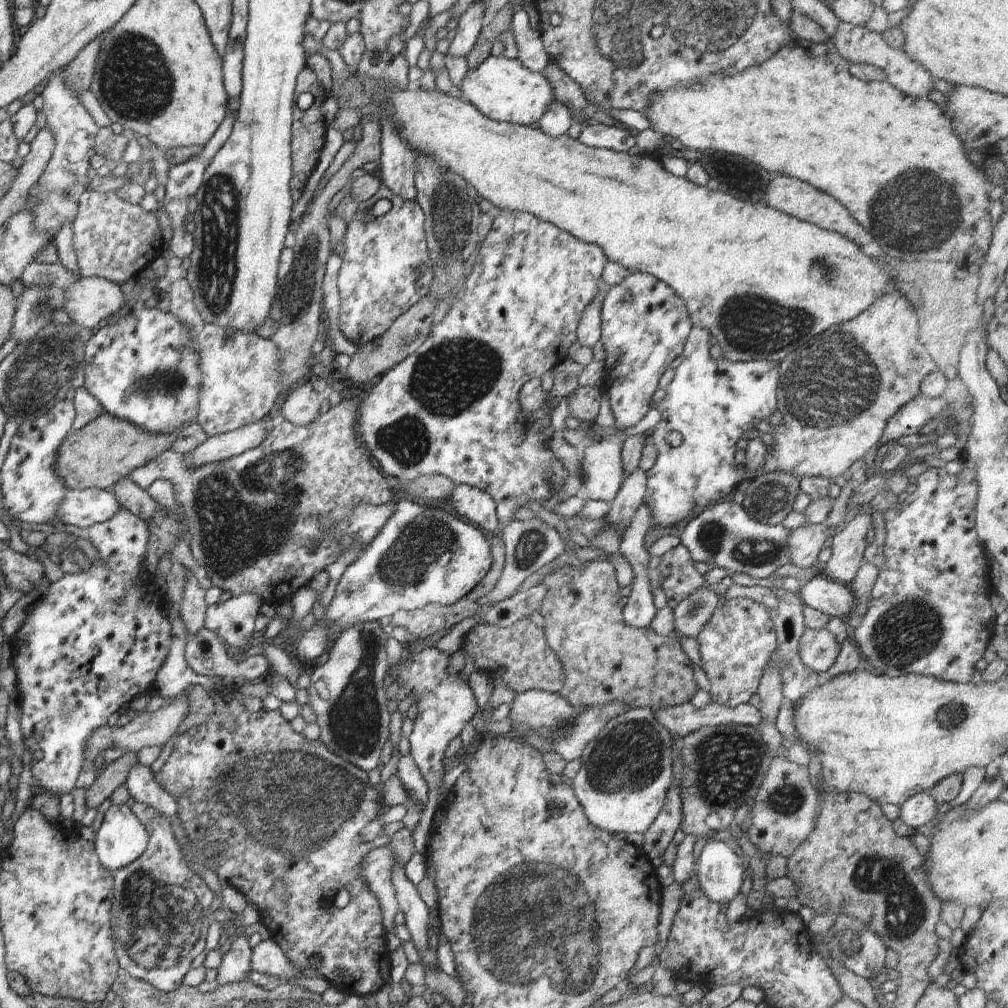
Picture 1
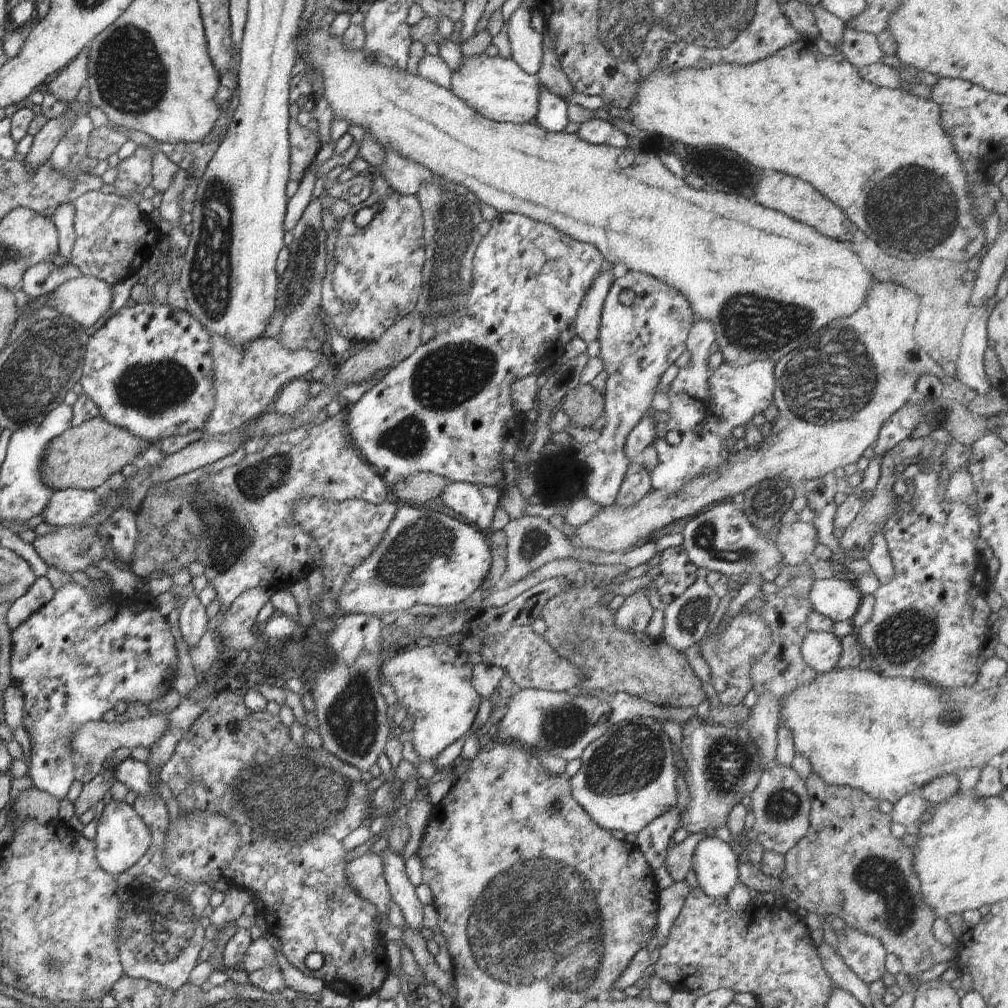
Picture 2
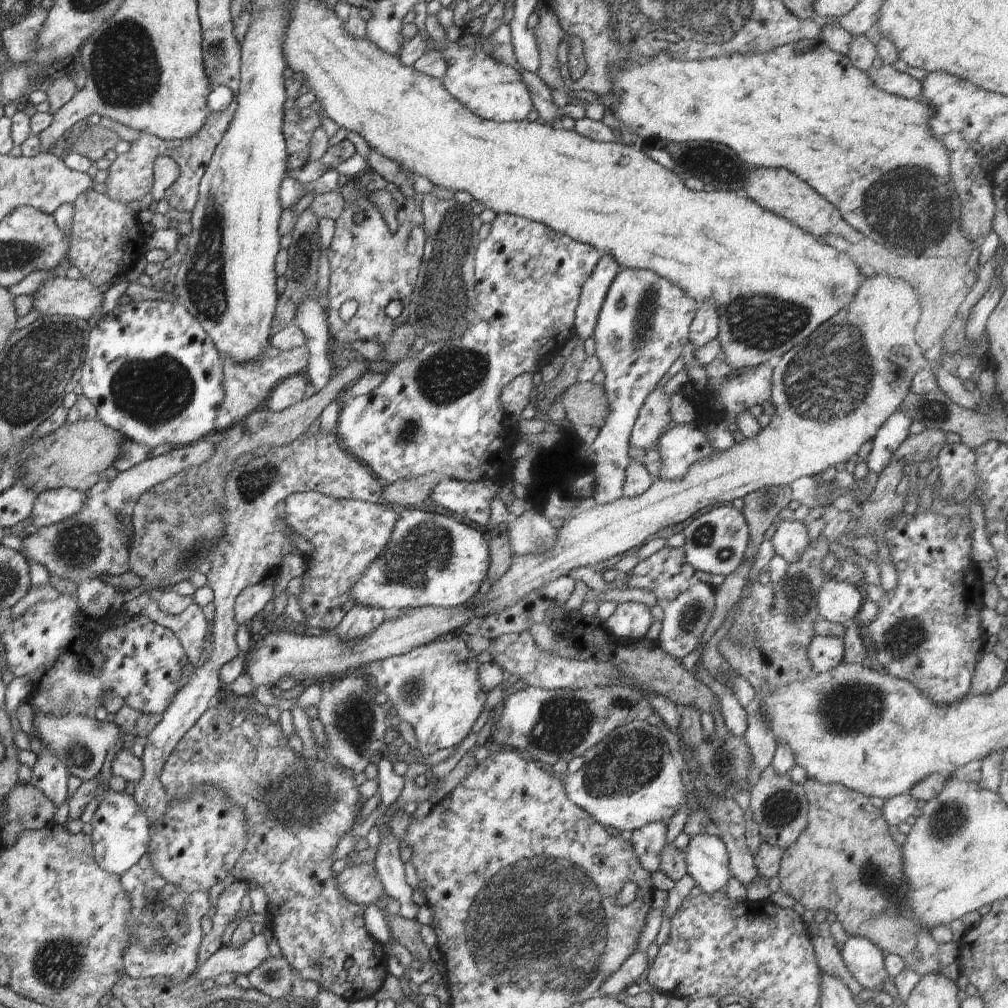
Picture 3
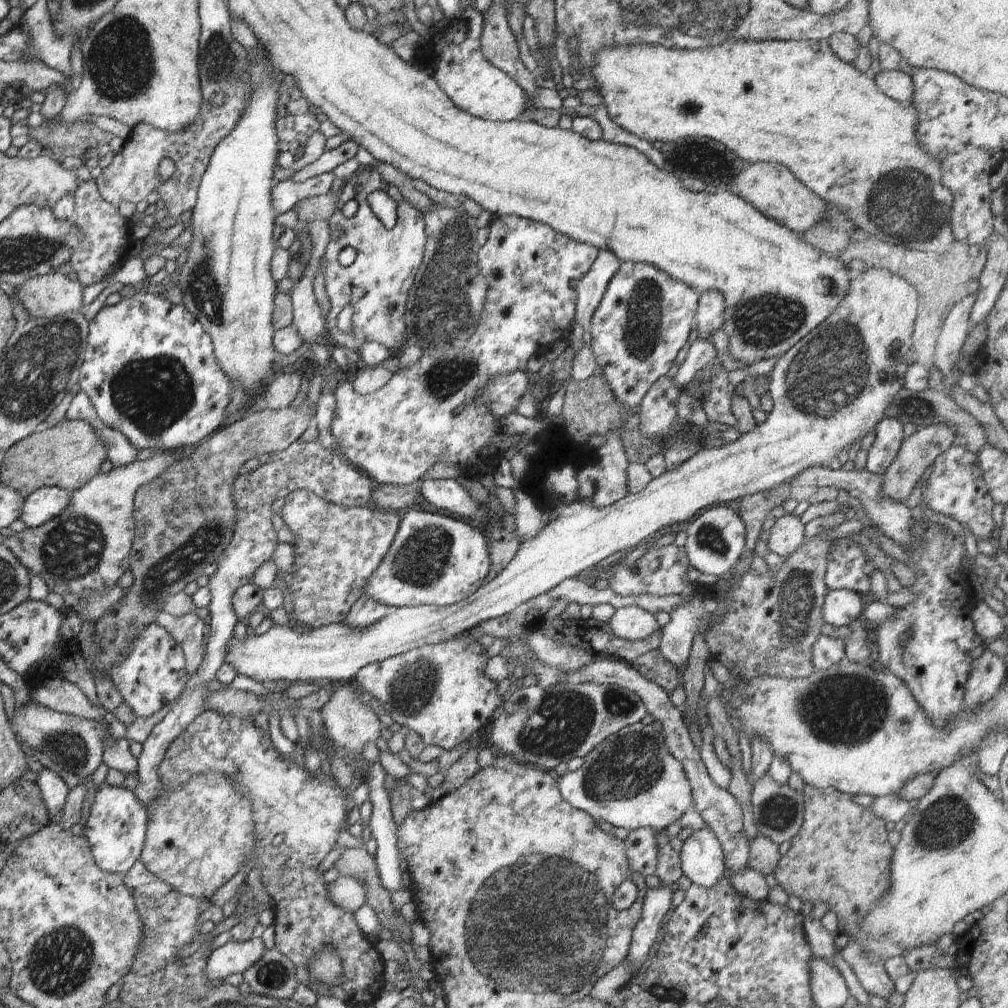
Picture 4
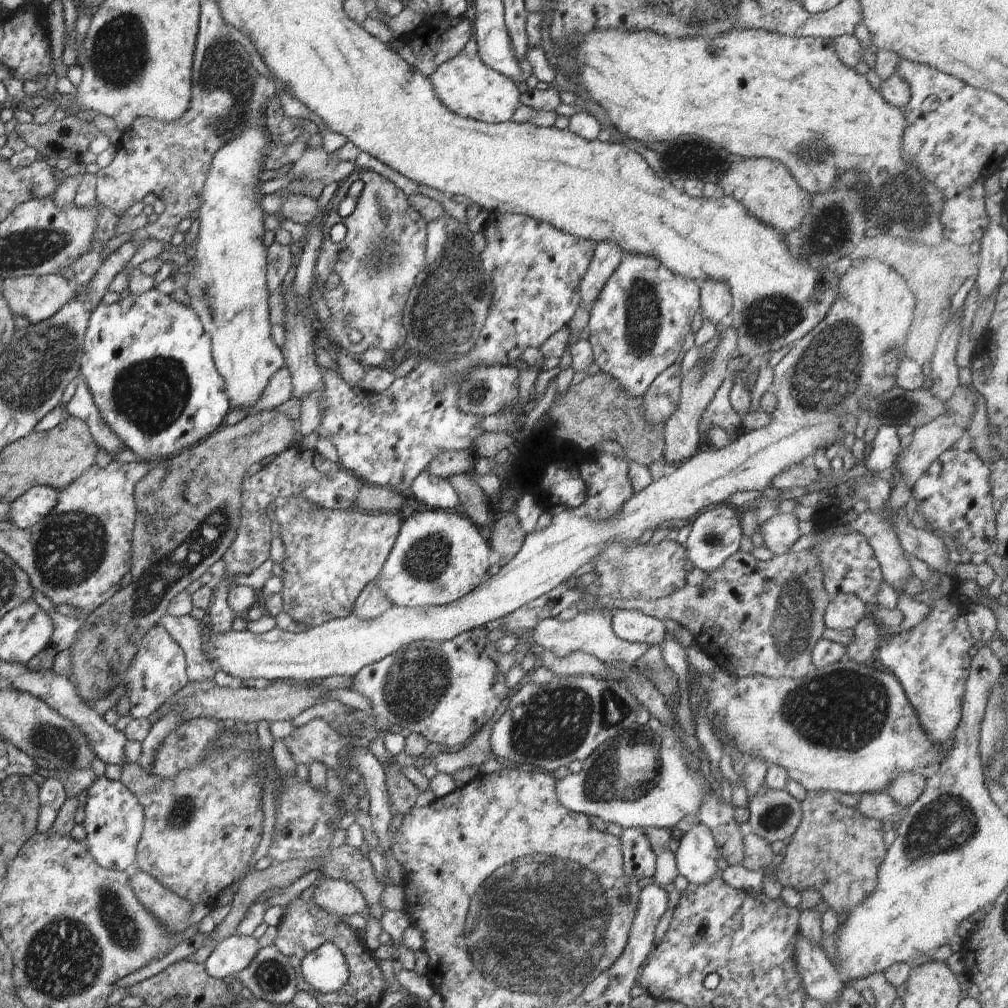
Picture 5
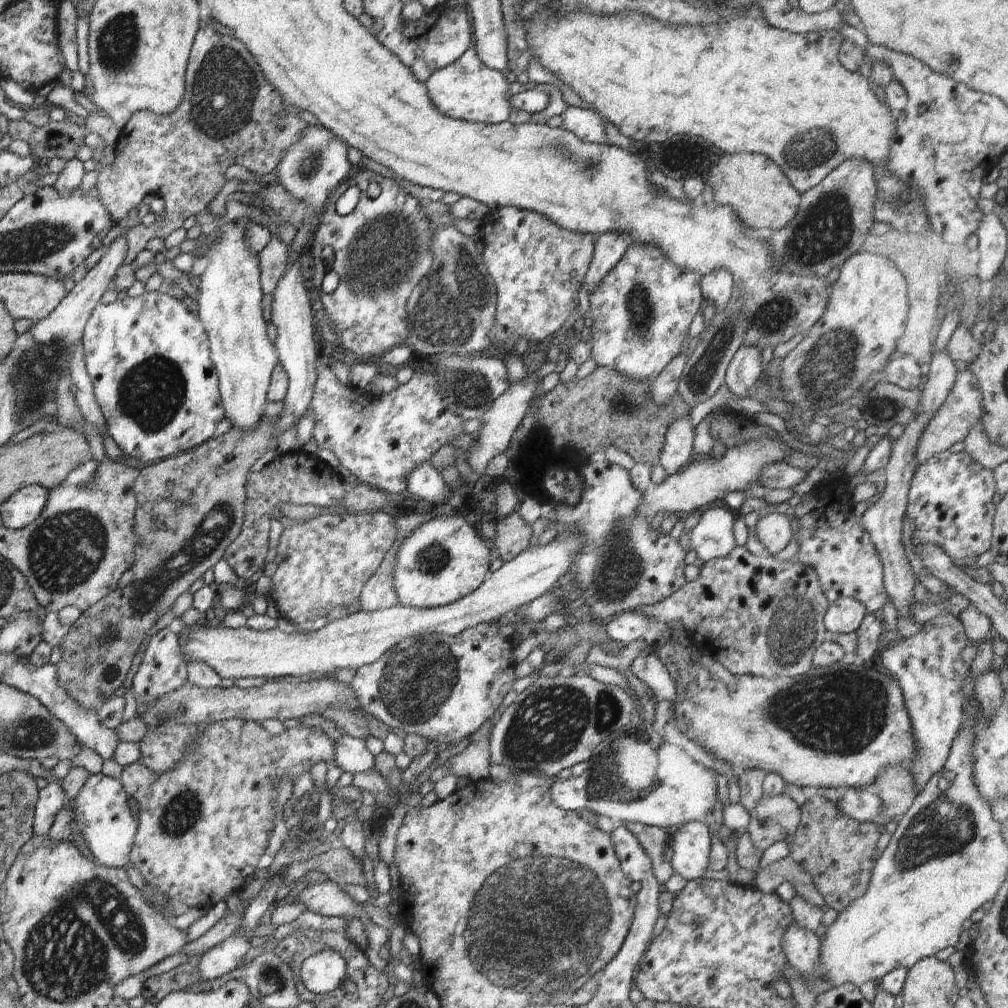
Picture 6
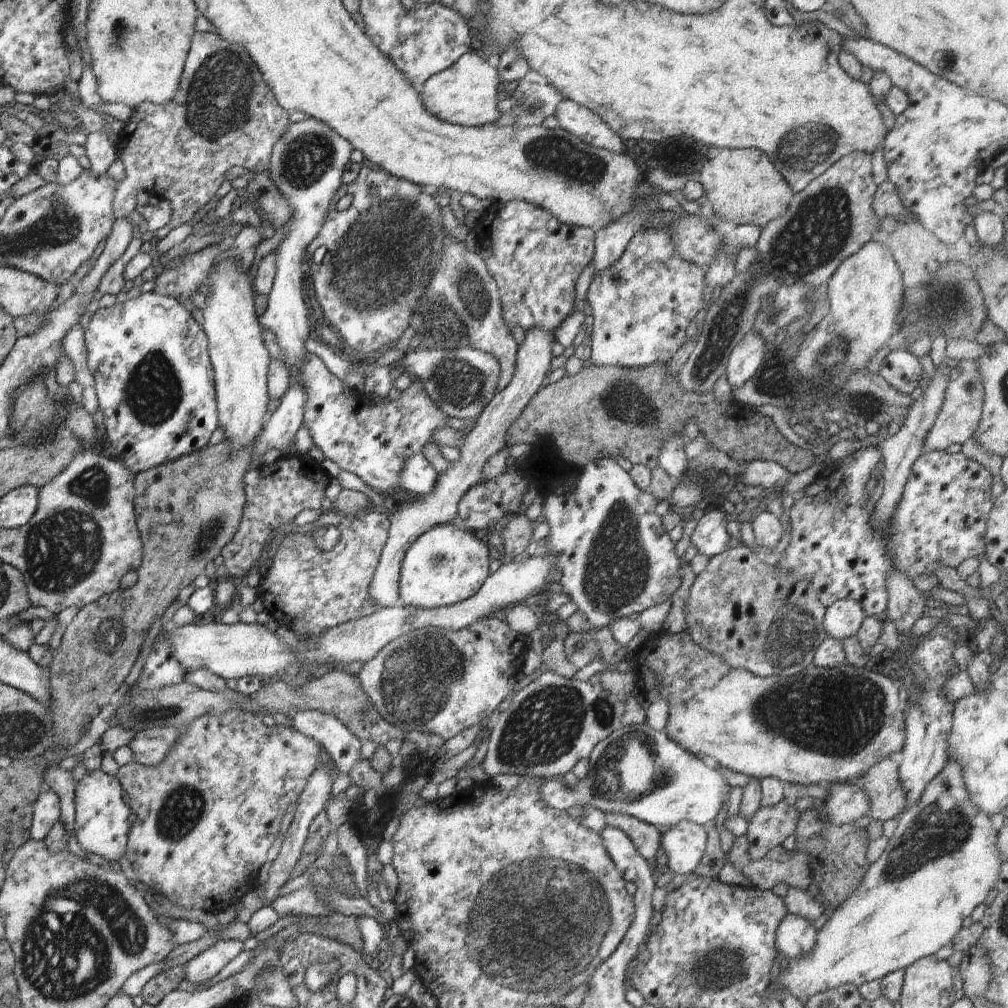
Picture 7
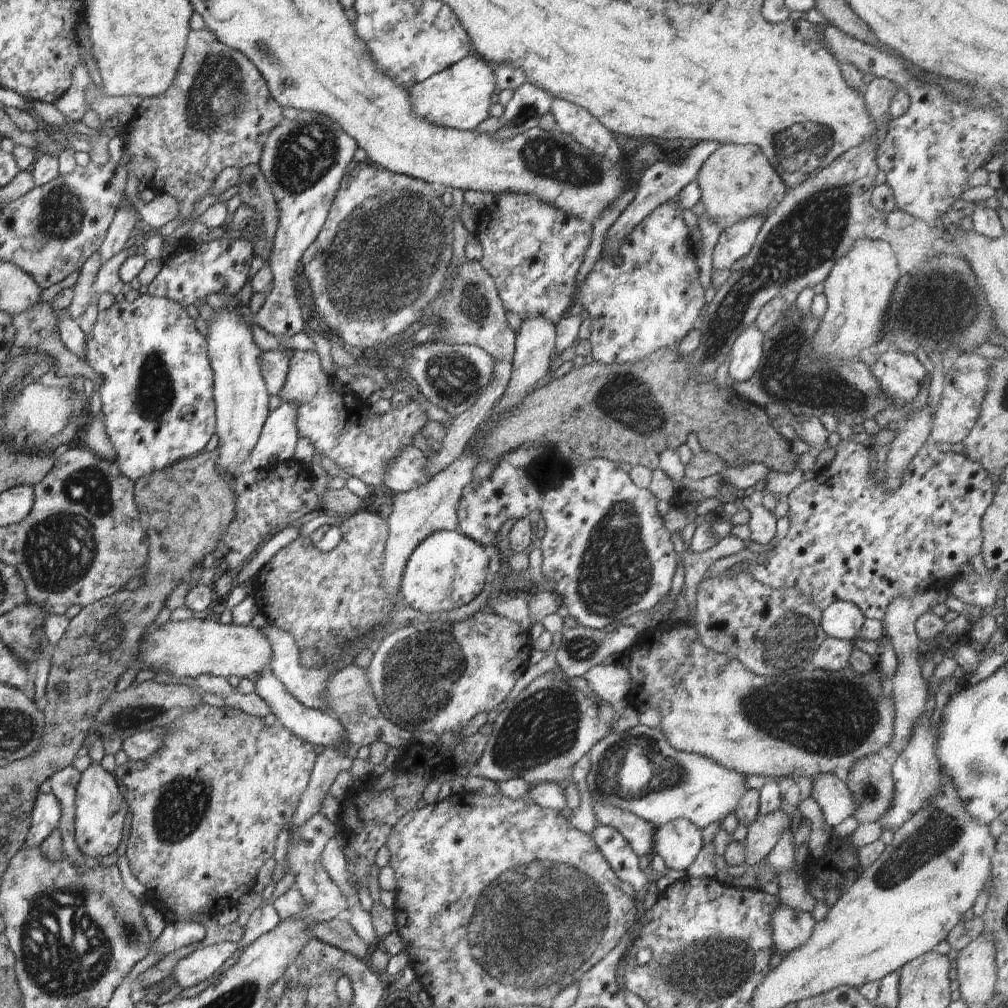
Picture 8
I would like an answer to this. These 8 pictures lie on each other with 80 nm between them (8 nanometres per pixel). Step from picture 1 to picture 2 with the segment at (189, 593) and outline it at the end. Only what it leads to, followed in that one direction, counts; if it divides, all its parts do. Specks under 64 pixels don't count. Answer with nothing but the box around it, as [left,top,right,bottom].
[178,590,208,649]

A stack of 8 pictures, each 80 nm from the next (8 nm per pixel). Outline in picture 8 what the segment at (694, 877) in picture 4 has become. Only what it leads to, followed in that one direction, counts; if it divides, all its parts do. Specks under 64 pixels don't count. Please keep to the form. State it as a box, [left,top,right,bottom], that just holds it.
[652,819,702,872]

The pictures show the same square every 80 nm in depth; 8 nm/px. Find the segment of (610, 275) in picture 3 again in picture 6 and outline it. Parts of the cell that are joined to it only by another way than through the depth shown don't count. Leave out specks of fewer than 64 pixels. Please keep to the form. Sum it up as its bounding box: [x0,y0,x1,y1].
[584,231,632,294]

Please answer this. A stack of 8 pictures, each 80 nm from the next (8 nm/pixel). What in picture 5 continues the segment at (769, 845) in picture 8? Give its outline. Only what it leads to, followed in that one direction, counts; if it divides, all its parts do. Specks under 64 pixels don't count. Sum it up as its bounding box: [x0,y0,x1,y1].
[747,784,802,845]

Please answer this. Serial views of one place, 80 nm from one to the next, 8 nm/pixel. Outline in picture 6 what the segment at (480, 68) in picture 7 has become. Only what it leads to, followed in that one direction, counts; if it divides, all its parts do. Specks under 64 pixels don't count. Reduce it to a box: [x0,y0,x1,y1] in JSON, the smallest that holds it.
[425,47,517,125]

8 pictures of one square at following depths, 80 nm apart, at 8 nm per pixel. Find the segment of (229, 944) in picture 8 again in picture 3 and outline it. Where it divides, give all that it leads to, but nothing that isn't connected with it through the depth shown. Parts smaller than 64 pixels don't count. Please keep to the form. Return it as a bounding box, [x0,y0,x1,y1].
[194,935,270,983]

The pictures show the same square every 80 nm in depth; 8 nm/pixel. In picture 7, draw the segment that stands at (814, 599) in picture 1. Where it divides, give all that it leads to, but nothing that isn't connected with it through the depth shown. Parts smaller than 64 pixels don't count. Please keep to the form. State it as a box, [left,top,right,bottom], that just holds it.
[823,599,866,641]

